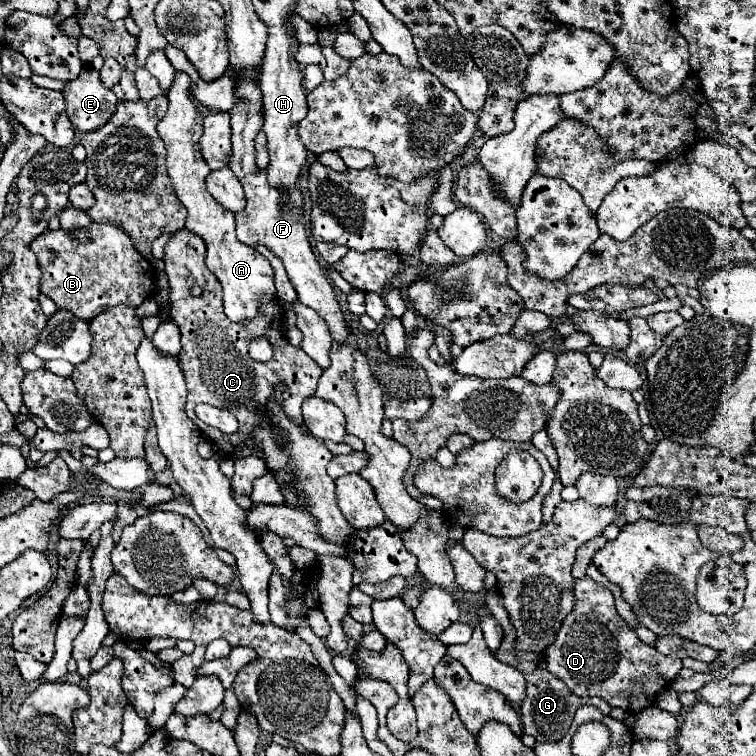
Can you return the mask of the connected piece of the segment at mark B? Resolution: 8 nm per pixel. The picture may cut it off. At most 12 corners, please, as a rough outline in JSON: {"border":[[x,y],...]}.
{"border":[[121,227],[45,231],[39,291],[83,321],[155,291]]}

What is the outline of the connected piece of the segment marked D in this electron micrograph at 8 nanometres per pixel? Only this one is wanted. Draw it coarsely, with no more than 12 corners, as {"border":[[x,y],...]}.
{"border":[[586,576],[547,651],[579,697],[653,707],[681,661],[645,645]]}

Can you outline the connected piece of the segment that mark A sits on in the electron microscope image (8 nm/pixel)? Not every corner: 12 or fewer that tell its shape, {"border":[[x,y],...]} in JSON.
{"border":[[175,71],[157,123],[185,227],[207,245],[231,321],[275,299],[273,267],[205,189],[203,115]]}

